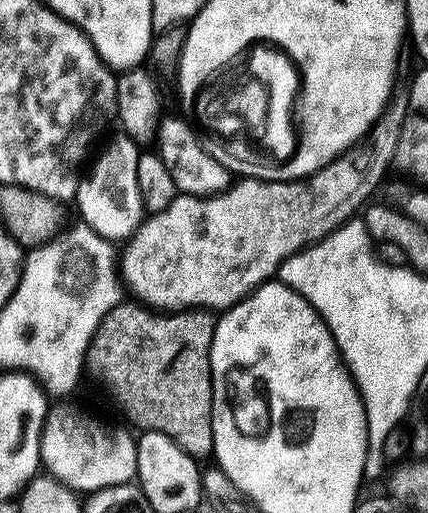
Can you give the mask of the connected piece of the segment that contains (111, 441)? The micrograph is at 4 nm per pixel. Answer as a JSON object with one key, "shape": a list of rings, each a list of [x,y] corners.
{"shape":[[[62,401],[59,407],[51,406],[42,425],[42,442],[40,459],[51,476],[75,492],[93,493],[103,487],[119,487],[121,483],[129,483],[138,473],[138,448],[135,436],[129,435],[122,427],[105,427],[94,415],[89,415],[82,407],[74,403]]]}

